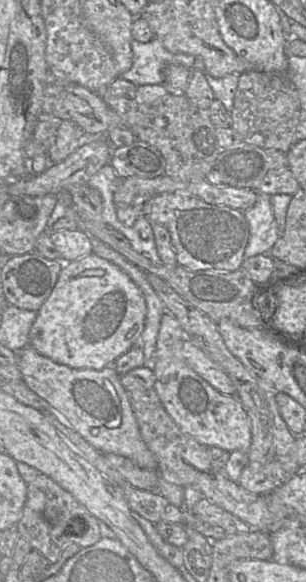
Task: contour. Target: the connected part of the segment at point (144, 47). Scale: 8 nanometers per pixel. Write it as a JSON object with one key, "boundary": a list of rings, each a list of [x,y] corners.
{"boundary":[[[153,38],[149,42],[132,40],[132,67],[120,77],[141,85],[162,85],[164,81],[162,70],[168,64],[180,64],[193,69],[194,61],[200,59],[194,55],[169,52],[160,40]]]}

